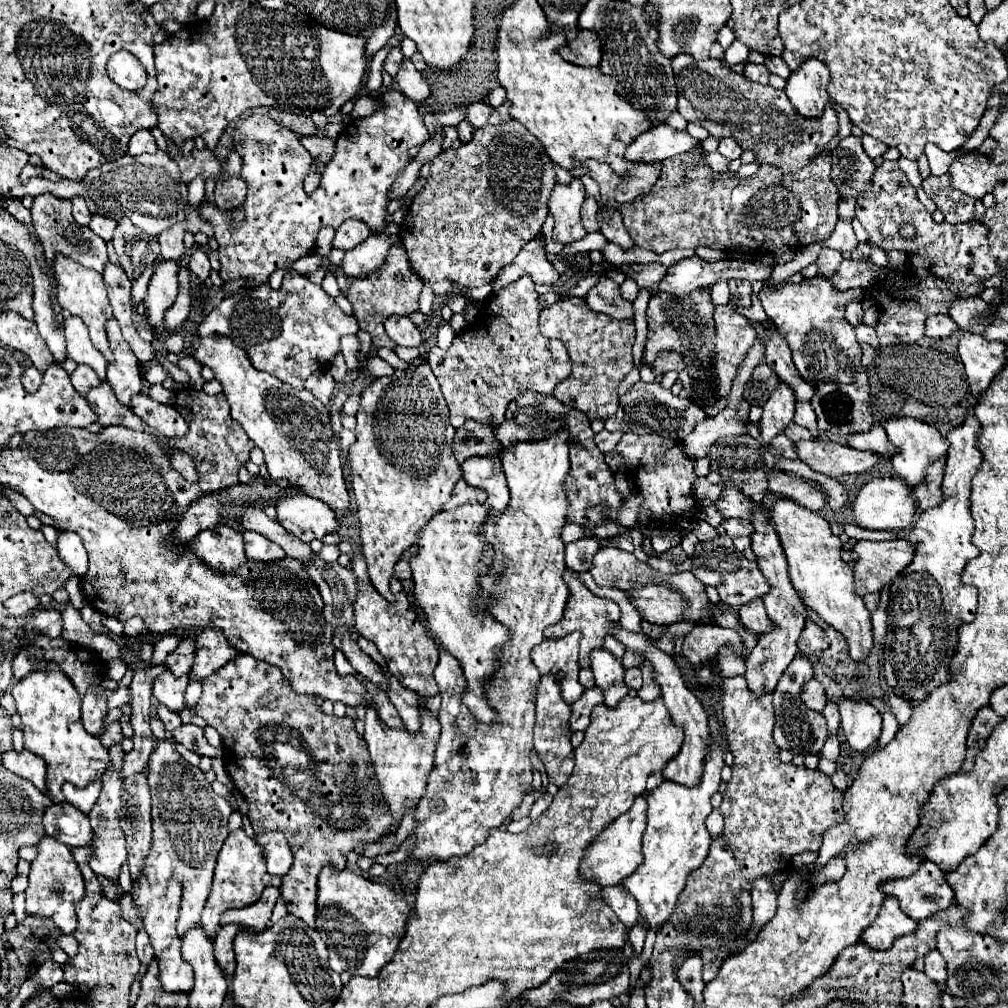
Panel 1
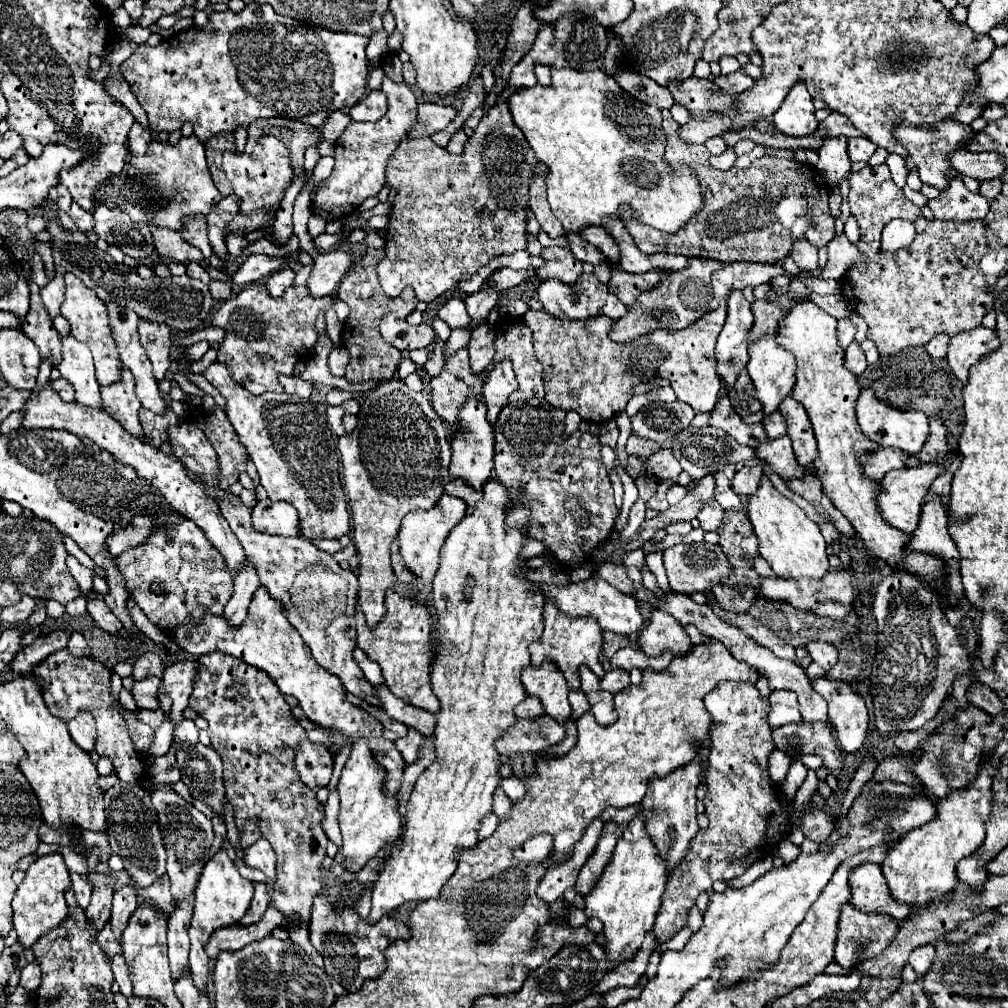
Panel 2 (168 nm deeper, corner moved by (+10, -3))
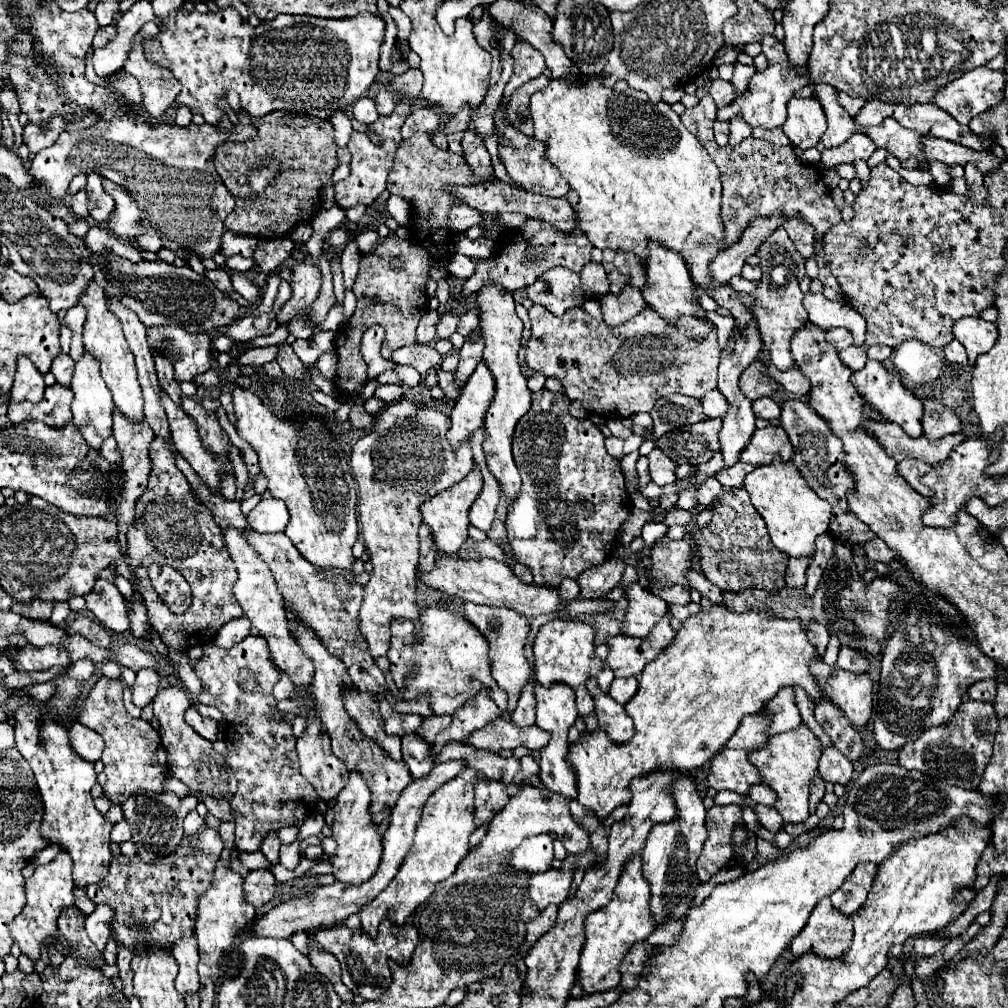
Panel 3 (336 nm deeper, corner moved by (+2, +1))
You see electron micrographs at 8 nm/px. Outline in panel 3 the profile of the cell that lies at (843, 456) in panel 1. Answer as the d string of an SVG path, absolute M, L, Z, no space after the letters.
M762 428L756 430L752 434L752 440L748 442L748 446L740 452L738 460L740 462L748 462L754 466L762 466L772 462L774 456L782 456L784 460L792 458L792 444L784 432L784 428Z

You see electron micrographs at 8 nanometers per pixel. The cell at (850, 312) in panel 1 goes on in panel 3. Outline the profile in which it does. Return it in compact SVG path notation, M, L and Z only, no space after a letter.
M832 328L826 332L828 336L828 344L832 344L838 352L852 346L852 334L846 328Z

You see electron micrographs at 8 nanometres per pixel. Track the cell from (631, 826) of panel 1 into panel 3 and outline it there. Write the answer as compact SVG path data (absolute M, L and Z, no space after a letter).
M584 852L578 856L568 856L562 862L562 870L548 870L544 874L532 874L528 880L528 894L532 904L538 910L544 910L548 904L560 906L568 898L568 888L572 884L572 872L576 866L590 866L592 852Z

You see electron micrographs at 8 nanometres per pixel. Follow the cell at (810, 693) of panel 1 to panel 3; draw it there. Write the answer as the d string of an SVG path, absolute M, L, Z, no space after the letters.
M782 688L774 698L766 700L762 712L766 712L772 720L772 724L766 728L768 736L792 730L802 722L792 688Z

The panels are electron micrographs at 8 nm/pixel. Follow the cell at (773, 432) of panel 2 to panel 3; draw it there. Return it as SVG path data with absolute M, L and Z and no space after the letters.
M772 398L754 400L754 402L752 402L752 408L754 408L754 414L756 414L758 418L772 420L772 418L778 418L778 416L780 416L780 406L778 406Z

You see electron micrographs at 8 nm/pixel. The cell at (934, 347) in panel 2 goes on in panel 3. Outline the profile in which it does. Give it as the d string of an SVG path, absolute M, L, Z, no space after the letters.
M952 340L952 344L948 344L948 346L944 348L944 354L946 354L946 358L948 358L950 362L954 362L954 364L962 364L962 366L968 364L968 354L966 354L964 346L962 346L958 340Z

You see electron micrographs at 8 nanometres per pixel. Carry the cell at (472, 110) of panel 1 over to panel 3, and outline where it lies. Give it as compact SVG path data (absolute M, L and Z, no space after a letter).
M420 108L420 110L414 110L406 118L406 122L402 126L402 140L408 140L418 130L432 134L432 132L438 130L440 122L442 122L442 116L440 116L440 112L436 108Z

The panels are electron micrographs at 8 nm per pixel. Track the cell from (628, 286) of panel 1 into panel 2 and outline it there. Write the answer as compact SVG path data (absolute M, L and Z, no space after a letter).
M610 292L610 294L608 294L608 300L606 300L604 308L602 308L602 314L608 316L608 318L612 318L612 320L618 320L618 318L622 318L626 312L628 312L628 306L622 304L622 302L618 300L618 296L614 296L614 292Z

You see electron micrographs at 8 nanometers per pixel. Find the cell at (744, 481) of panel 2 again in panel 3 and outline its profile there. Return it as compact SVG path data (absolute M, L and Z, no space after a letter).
M736 462L734 466L730 468L722 468L714 478L722 484L722 488L740 488L744 484L744 476L750 474L756 466L752 464L742 464L742 462Z

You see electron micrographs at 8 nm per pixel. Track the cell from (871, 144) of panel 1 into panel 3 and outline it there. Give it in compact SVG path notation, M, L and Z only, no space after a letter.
M854 132L852 138L848 138L844 144L836 148L828 148L822 152L822 162L826 168L832 168L840 162L856 162L856 160L868 160L876 150L876 144L868 140L862 132Z

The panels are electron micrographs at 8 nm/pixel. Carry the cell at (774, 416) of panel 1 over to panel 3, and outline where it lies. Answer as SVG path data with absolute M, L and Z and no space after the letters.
M782 226L762 240L762 244L756 250L756 256L760 258L762 280L758 282L752 294L754 300L750 304L750 314L758 324L762 342L770 350L772 364L780 370L788 370L794 364L790 352L790 340L802 326L808 324L808 312L802 304L804 292L798 288L800 280L806 276L806 268L804 268L806 258L800 256L800 252L796 252L796 246L792 244L792 240L788 240L788 234L784 232Z

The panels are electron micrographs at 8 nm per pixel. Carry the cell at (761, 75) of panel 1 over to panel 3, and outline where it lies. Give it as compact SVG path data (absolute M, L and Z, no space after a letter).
M716 78L716 80L712 80L710 96L714 98L714 104L716 104L718 108L728 106L728 104L734 100L734 86L732 86L730 82L726 82L726 80Z

